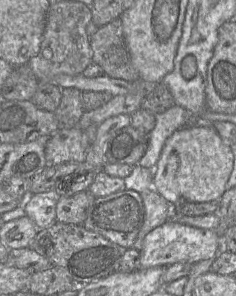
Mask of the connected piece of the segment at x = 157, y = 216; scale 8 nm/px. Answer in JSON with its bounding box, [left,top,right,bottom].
[132,188,184,250]

